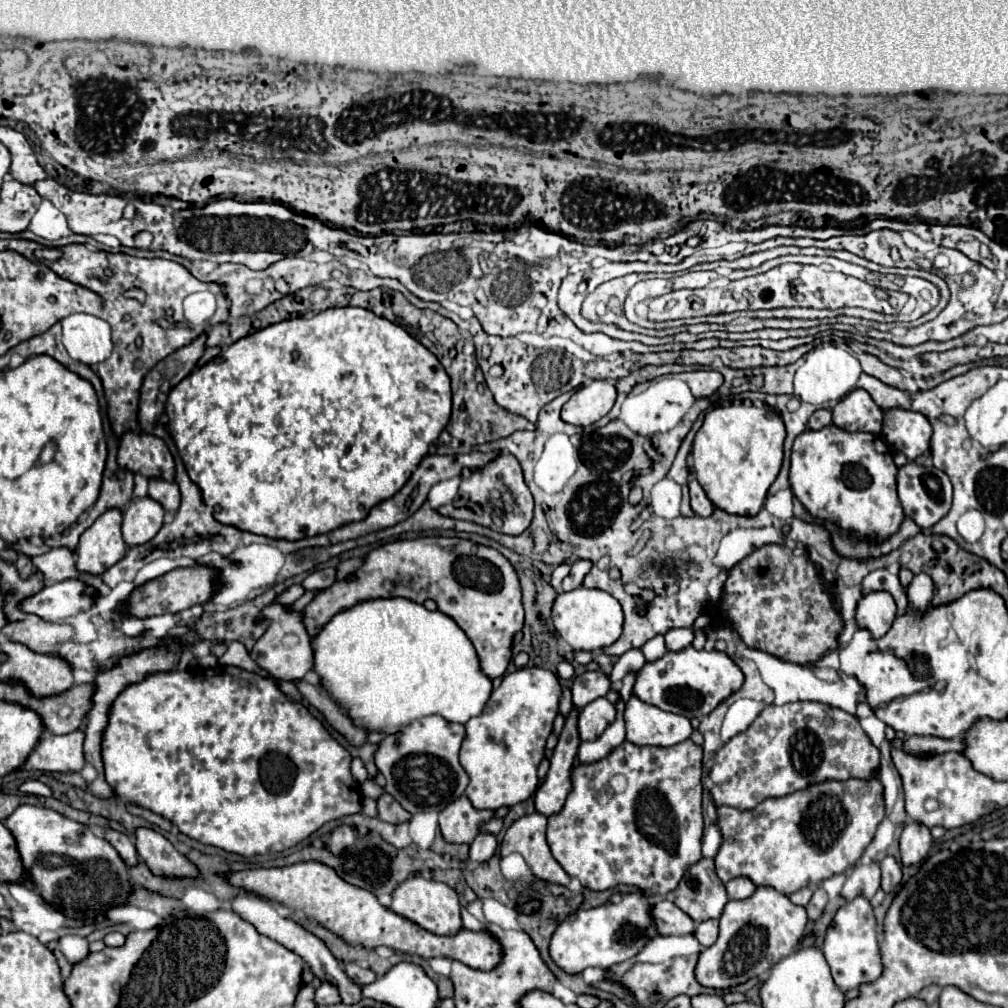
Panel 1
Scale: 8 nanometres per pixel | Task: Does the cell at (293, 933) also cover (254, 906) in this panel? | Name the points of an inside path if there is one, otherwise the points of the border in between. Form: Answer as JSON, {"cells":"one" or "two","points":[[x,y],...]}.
{"cells":"one","points":[[270,925]]}

